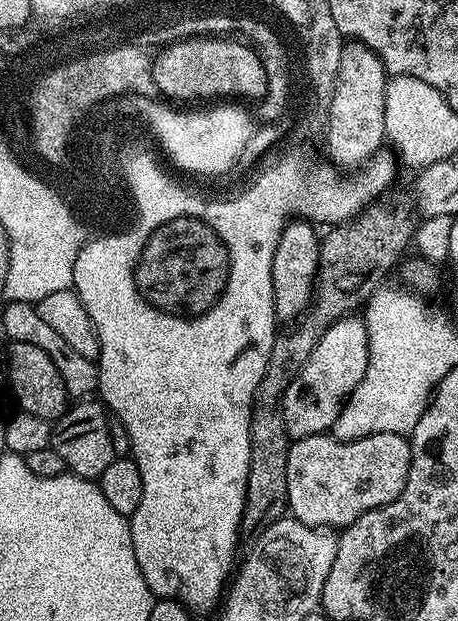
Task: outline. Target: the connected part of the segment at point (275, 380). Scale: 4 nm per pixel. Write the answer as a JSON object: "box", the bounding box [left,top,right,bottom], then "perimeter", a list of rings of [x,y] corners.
{"box":[241,204,415,536],"perimeter":[[[374,204],[361,211],[356,218],[334,225],[320,239],[321,251],[319,252],[319,264],[317,265],[317,280],[313,291],[313,298],[309,301],[309,307],[300,311],[299,317],[292,323],[290,330],[282,329],[273,340],[271,356],[267,360],[267,372],[263,380],[259,380],[259,388],[253,393],[253,407],[251,408],[251,468],[247,472],[247,492],[243,504],[241,516],[241,534],[256,536],[262,534],[271,524],[278,522],[286,513],[289,501],[287,500],[287,452],[291,445],[291,439],[281,411],[281,398],[287,392],[291,380],[299,376],[303,364],[311,356],[315,344],[340,318],[352,315],[360,311],[370,296],[386,281],[385,278],[393,270],[397,261],[402,261],[401,253],[410,248],[414,241],[415,218],[405,206],[381,206]]]}

